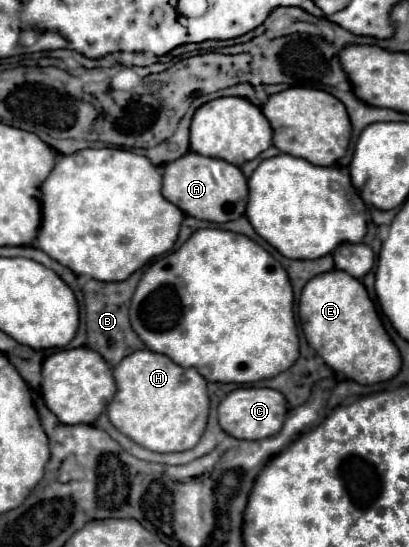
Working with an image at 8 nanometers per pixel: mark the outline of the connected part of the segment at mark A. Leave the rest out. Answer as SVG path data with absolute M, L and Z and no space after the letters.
M189 151L163 167L163 197L191 217L211 223L227 223L245 213L247 179L237 165Z

